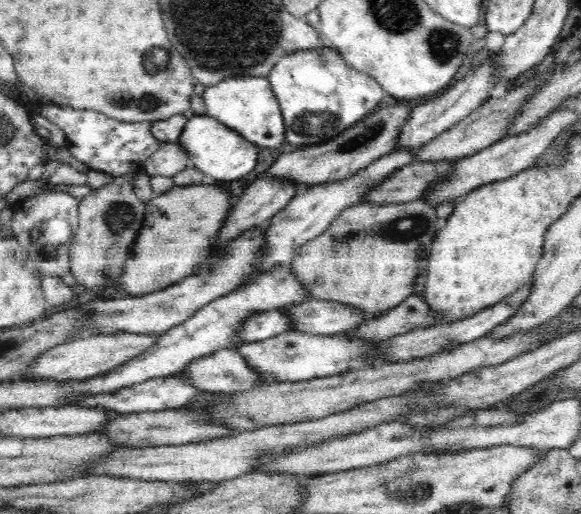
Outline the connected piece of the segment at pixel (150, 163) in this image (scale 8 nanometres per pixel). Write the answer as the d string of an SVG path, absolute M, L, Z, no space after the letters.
M161 143L159 149L147 158L143 164L142 172L151 176L162 175L173 177L185 168L193 168L191 158L187 152L177 143Z

